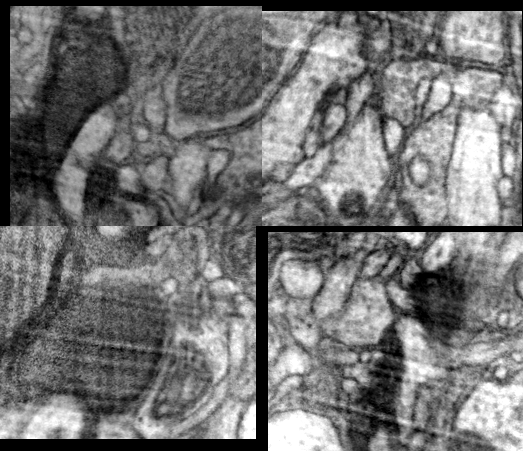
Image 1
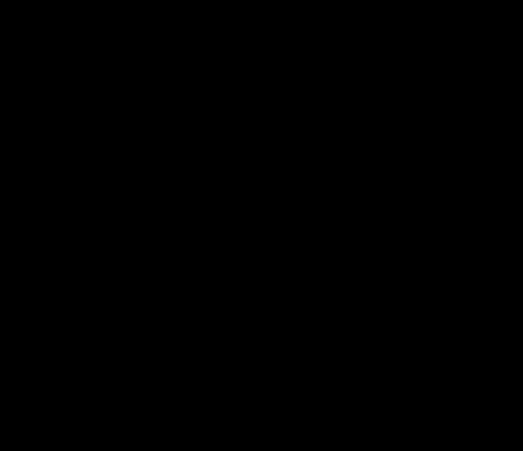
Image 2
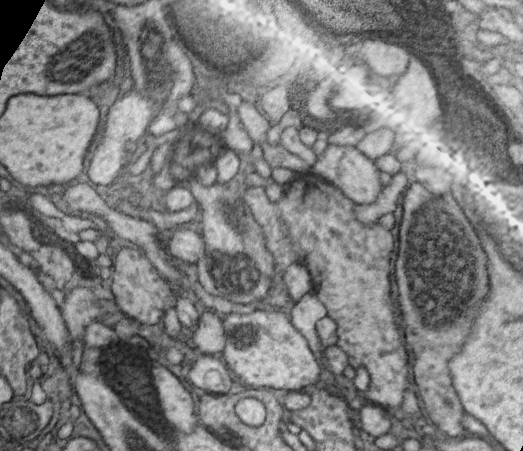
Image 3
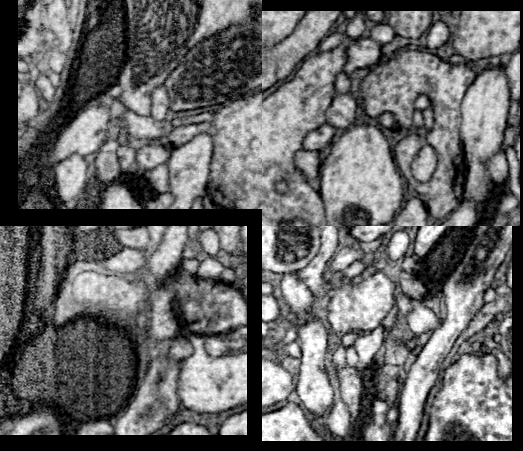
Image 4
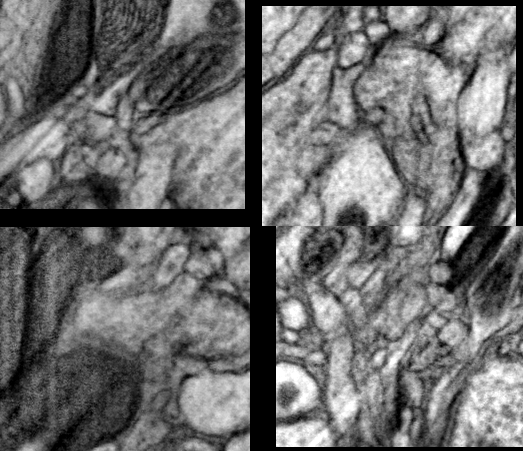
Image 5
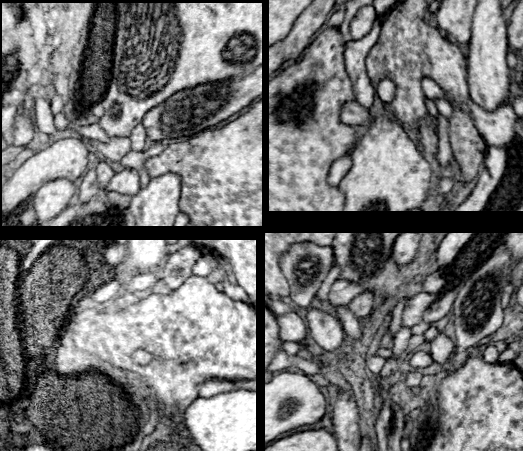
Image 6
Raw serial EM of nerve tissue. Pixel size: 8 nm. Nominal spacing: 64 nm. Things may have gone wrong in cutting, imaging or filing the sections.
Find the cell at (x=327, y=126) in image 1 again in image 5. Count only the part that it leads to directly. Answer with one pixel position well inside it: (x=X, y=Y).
(x=343, y=105)

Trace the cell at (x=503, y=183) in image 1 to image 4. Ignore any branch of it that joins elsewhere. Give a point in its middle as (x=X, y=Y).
(x=498, y=167)

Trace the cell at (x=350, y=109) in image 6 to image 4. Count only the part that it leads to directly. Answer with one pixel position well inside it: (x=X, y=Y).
(x=319, y=139)

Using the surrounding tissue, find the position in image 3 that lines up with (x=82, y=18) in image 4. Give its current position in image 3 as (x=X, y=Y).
(x=521, y=137)

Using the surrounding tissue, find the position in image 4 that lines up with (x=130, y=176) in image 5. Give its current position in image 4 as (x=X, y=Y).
(x=164, y=176)

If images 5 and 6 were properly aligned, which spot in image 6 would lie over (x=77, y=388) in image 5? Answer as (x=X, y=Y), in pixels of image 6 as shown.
(x=85, y=392)

